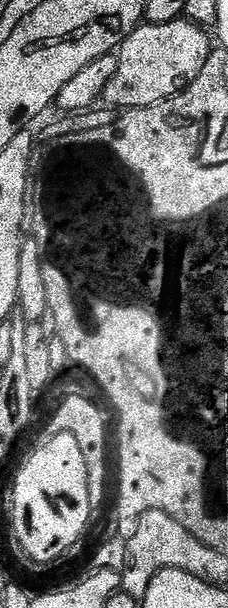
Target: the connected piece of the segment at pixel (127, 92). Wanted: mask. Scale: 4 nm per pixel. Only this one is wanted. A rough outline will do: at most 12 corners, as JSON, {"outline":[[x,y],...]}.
{"outline":[[143,23],[117,49],[115,110],[182,92],[208,62],[207,29]]}

